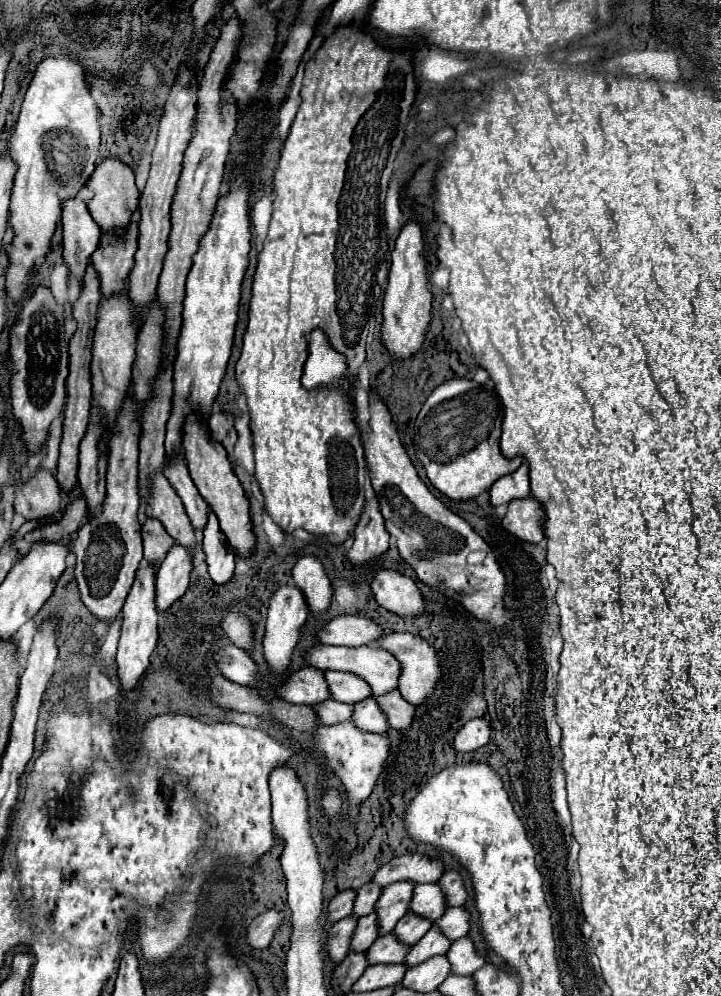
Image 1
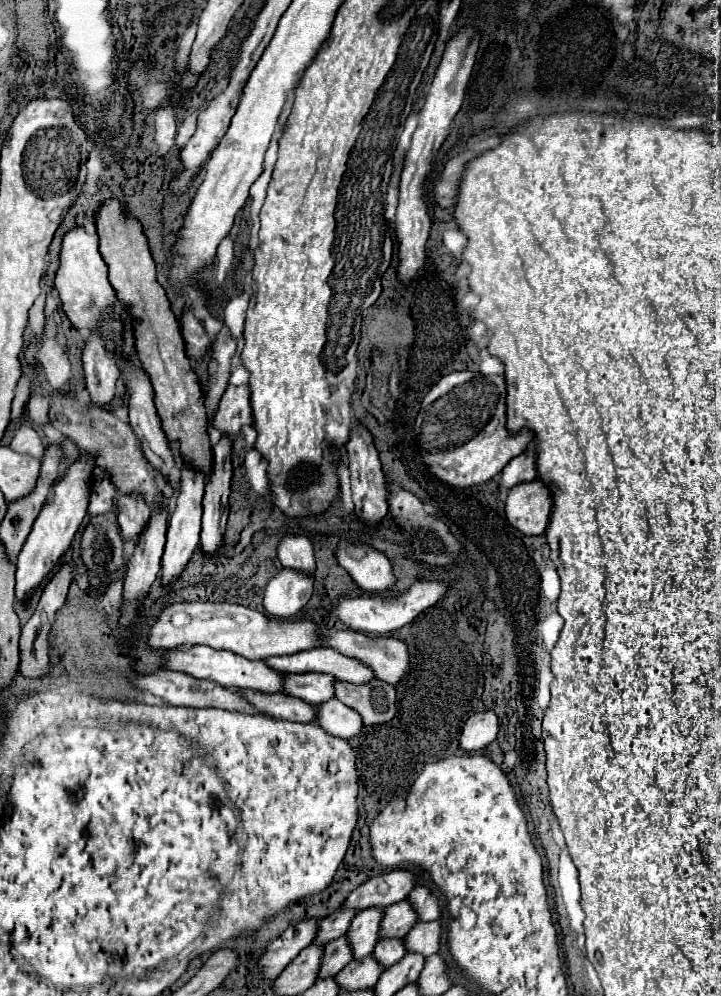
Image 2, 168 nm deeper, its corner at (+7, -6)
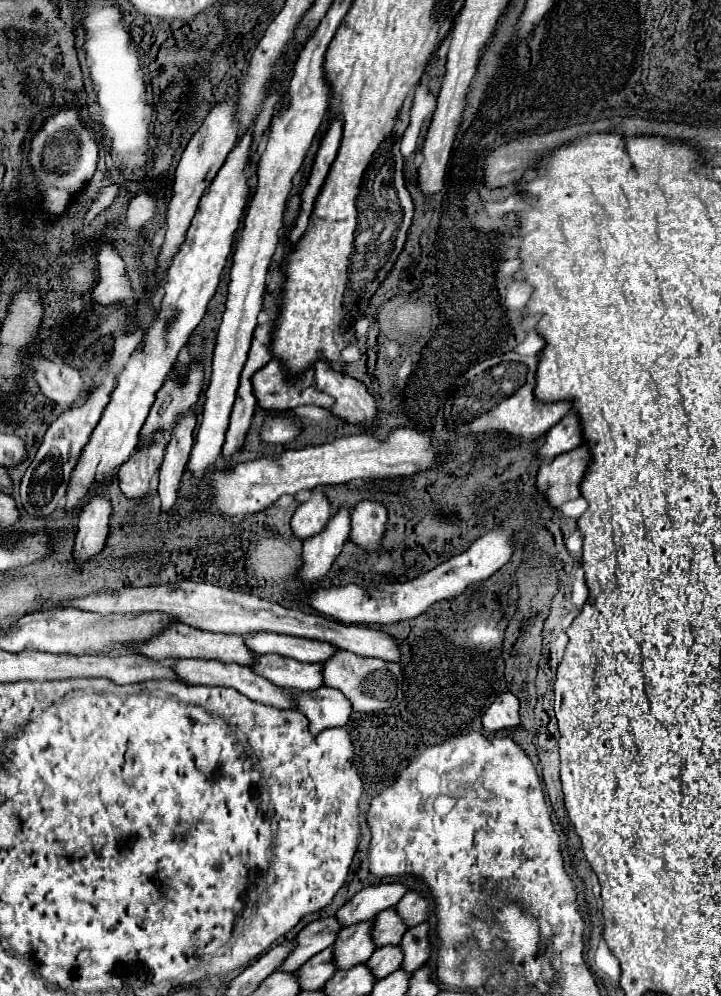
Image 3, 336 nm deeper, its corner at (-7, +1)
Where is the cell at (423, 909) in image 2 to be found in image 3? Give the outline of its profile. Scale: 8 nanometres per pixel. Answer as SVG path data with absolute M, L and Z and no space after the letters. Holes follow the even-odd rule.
M408 891L408 893L400 899L400 903L396 905L396 909L398 909L400 917L402 917L410 927L414 927L414 925L418 925L418 923L422 923L422 921L428 919L428 915L430 915L430 901L428 901L422 893Z

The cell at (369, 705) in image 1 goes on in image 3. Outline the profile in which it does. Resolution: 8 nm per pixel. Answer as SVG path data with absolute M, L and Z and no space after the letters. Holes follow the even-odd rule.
M332 687L296 693L294 697L298 703L298 711L308 717L310 731L314 735L330 727L344 727L350 721L352 703L348 703L348 699Z

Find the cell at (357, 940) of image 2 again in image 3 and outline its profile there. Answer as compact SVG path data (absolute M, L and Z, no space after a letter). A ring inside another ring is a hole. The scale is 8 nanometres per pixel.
M368 919L364 923L354 923L352 927L344 927L334 943L334 963L340 969L350 969L358 963L366 963L370 955L376 951L376 943L372 941L372 923L376 919Z

